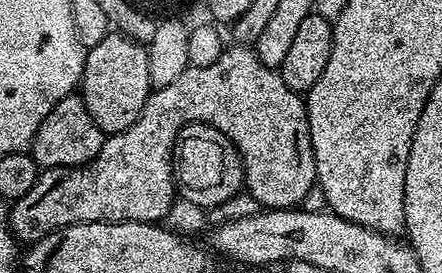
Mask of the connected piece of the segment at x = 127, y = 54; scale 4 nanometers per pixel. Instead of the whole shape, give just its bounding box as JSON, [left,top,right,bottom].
[81,31,152,134]

